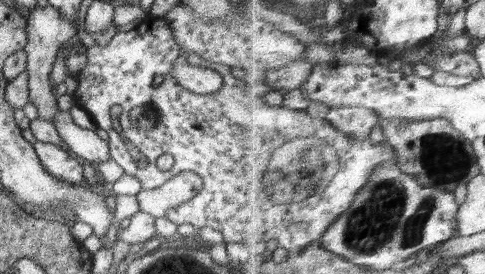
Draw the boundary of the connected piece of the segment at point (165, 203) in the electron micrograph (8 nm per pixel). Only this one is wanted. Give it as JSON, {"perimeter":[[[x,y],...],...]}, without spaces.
{"perimeter":[[[179,172],[158,188],[141,189],[136,195],[139,210],[150,214],[155,219],[162,218],[170,208],[194,198],[202,187],[202,179],[195,172]]]}

